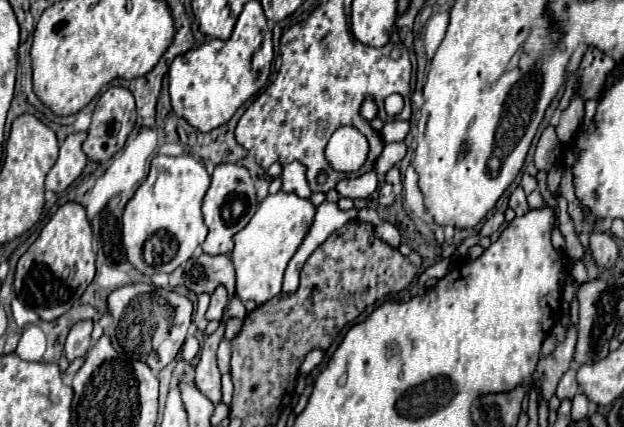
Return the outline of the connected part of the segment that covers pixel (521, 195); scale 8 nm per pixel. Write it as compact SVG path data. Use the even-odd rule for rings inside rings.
M517 187L513 193L511 193L511 197L509 197L509 207L513 209L513 211L529 211L529 205L527 205L527 195L525 195L525 191L521 189L521 187Z

